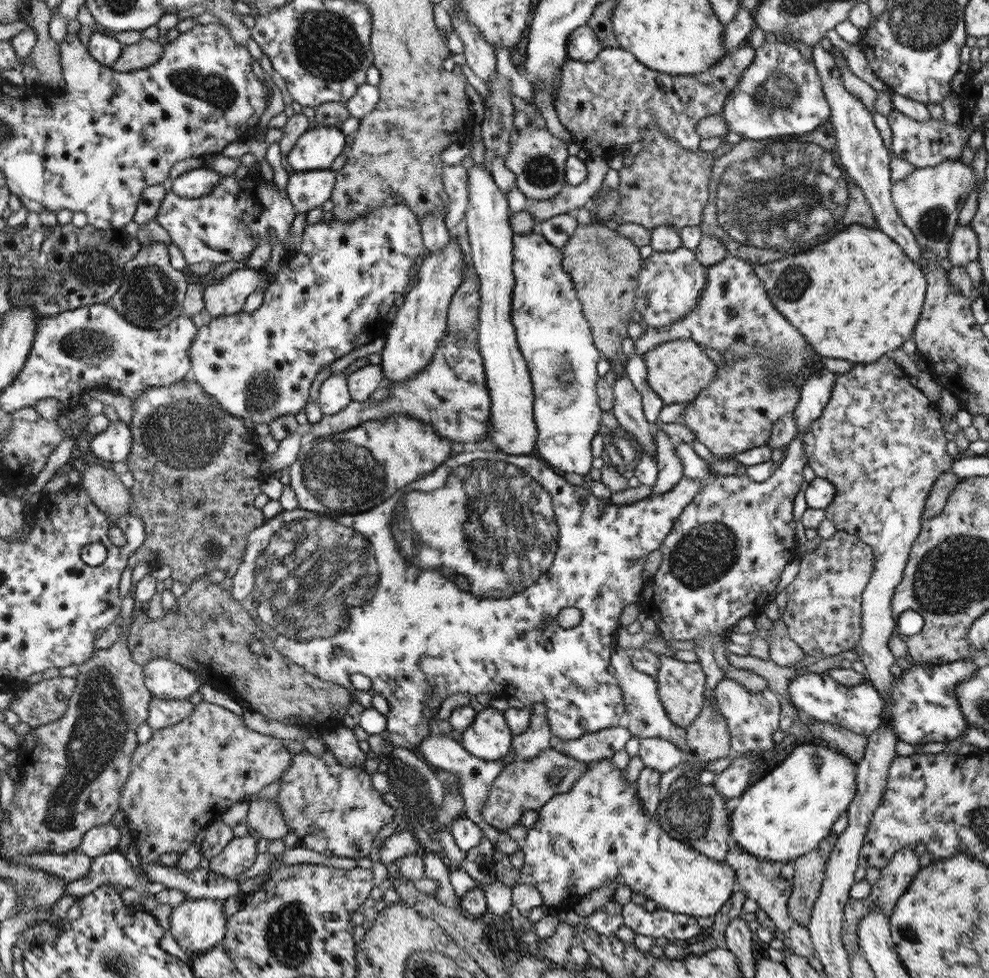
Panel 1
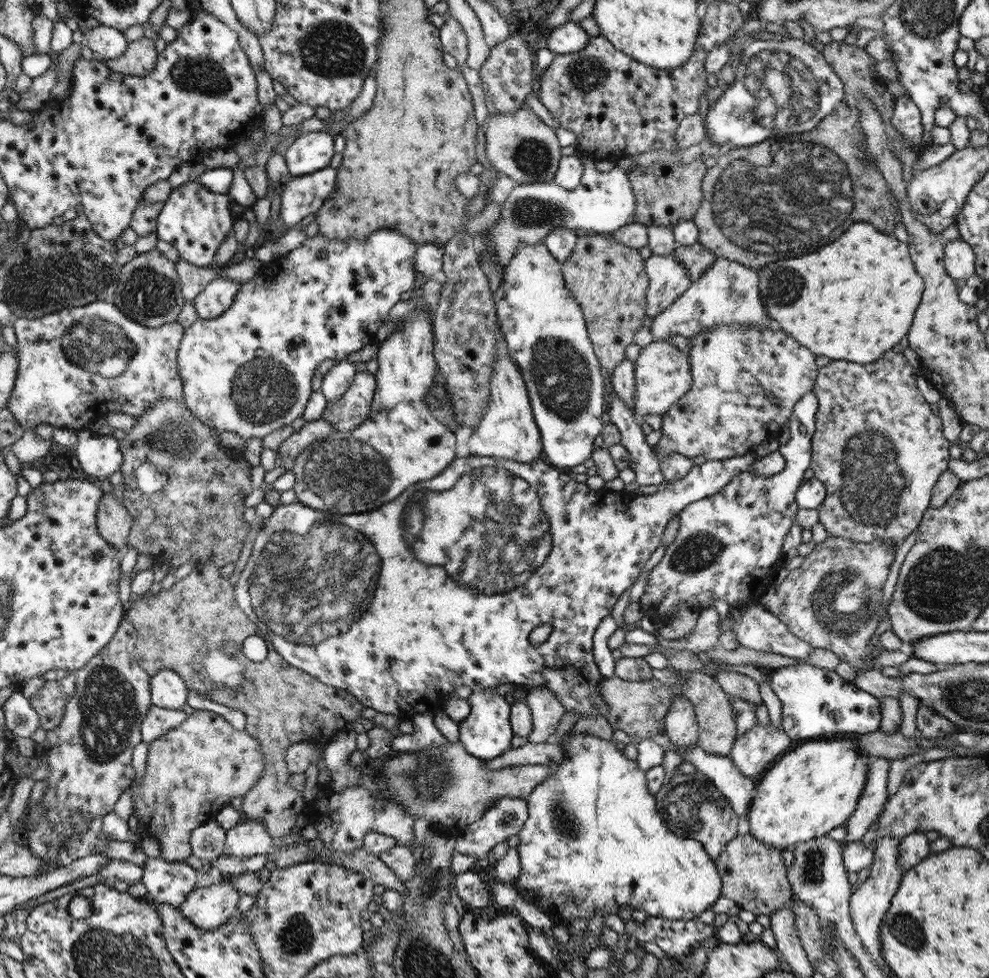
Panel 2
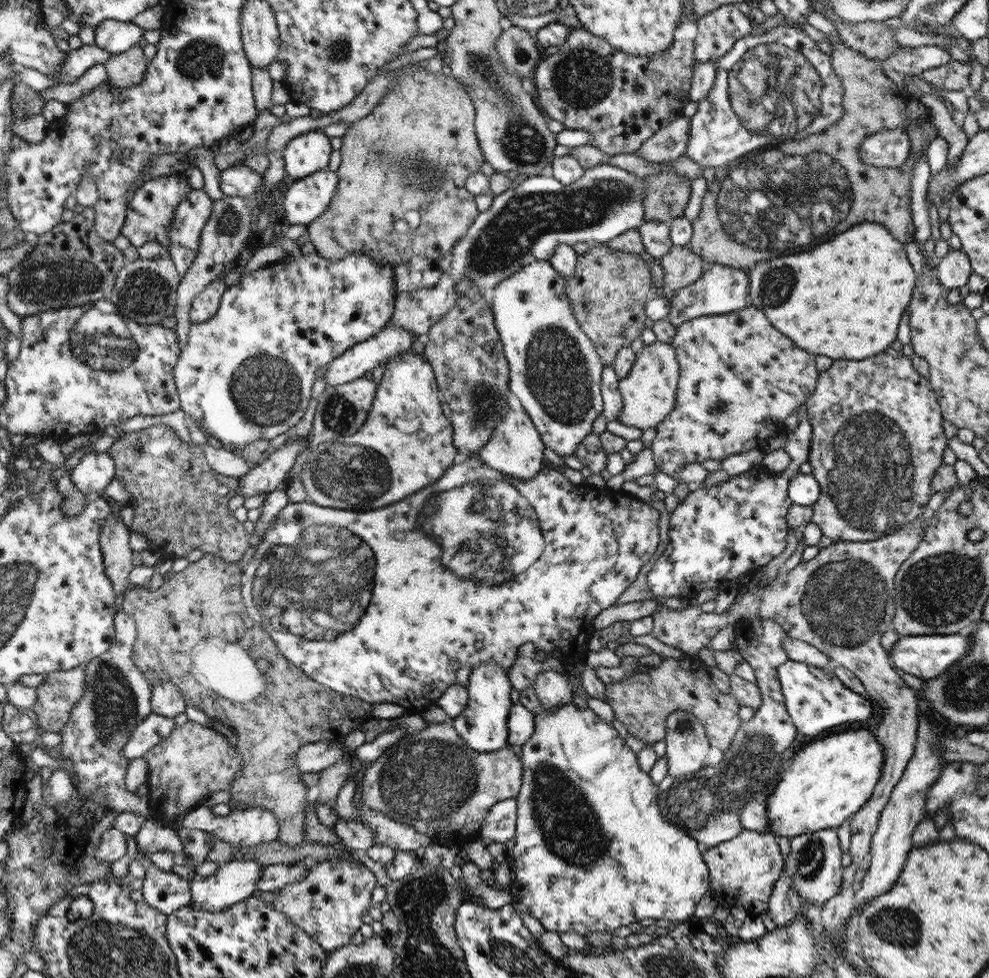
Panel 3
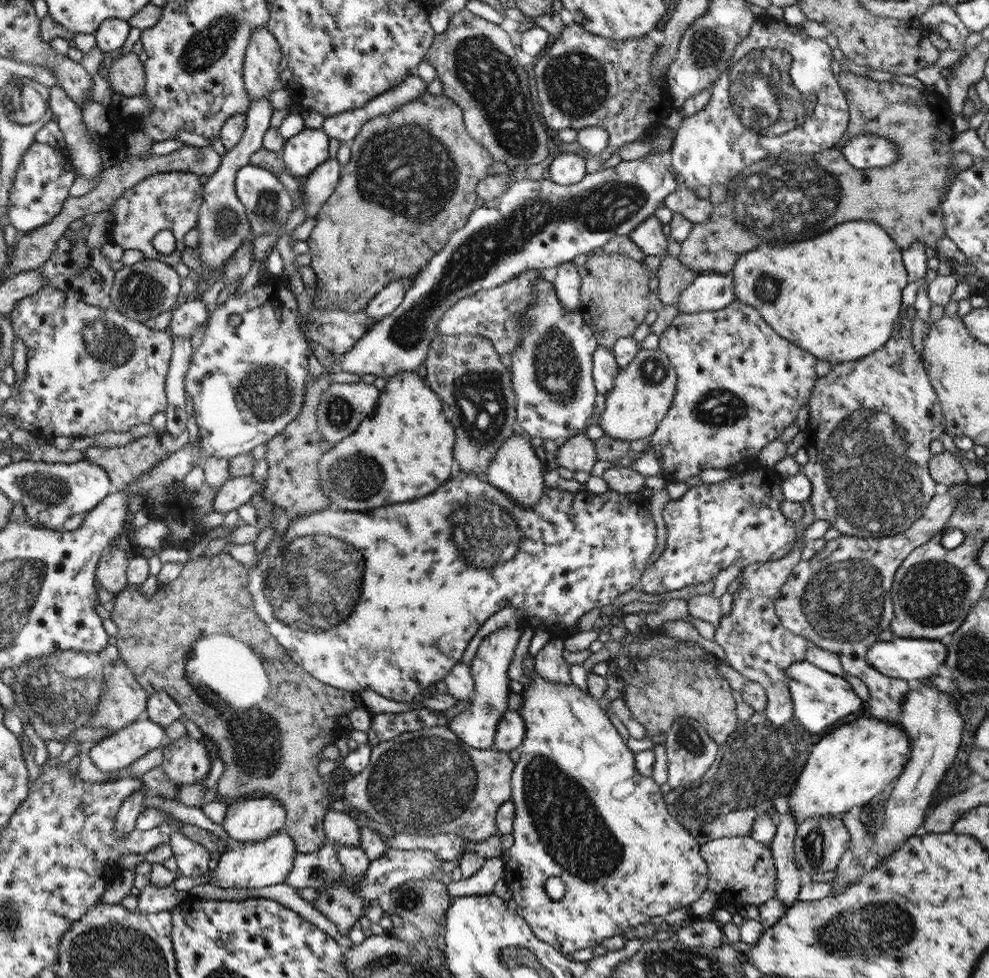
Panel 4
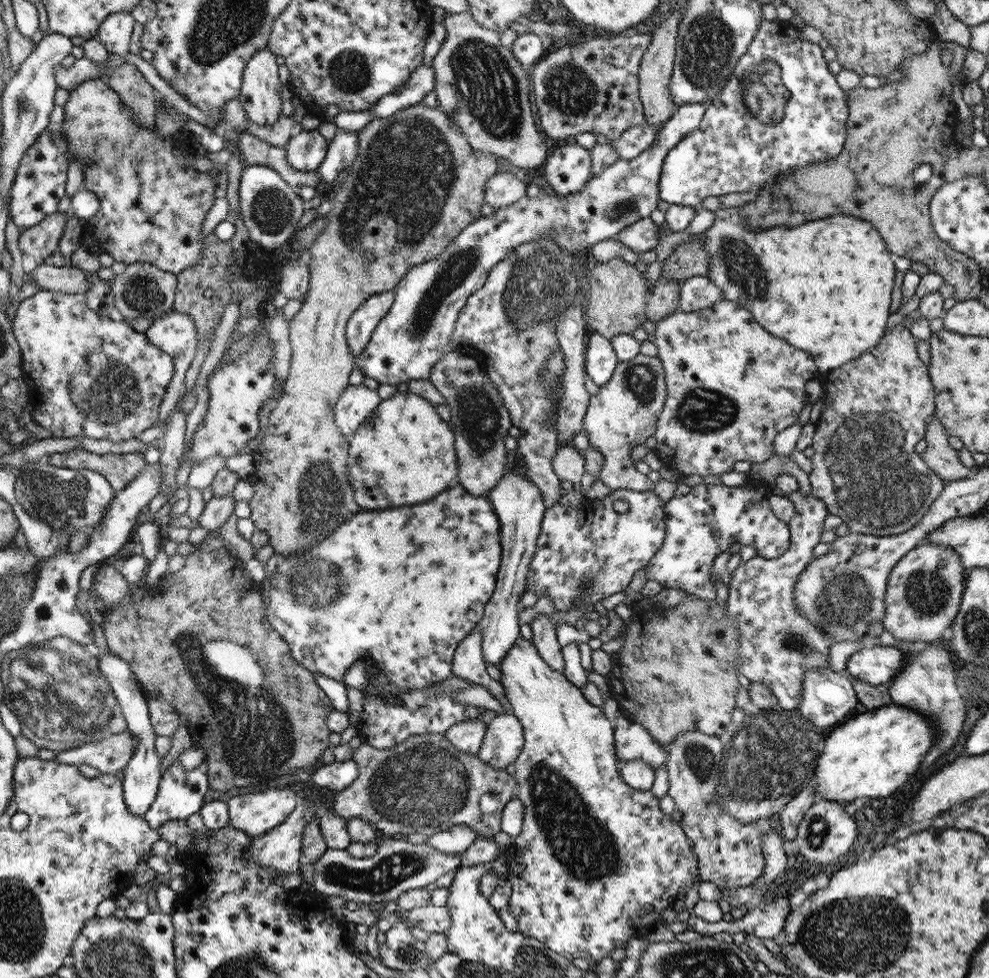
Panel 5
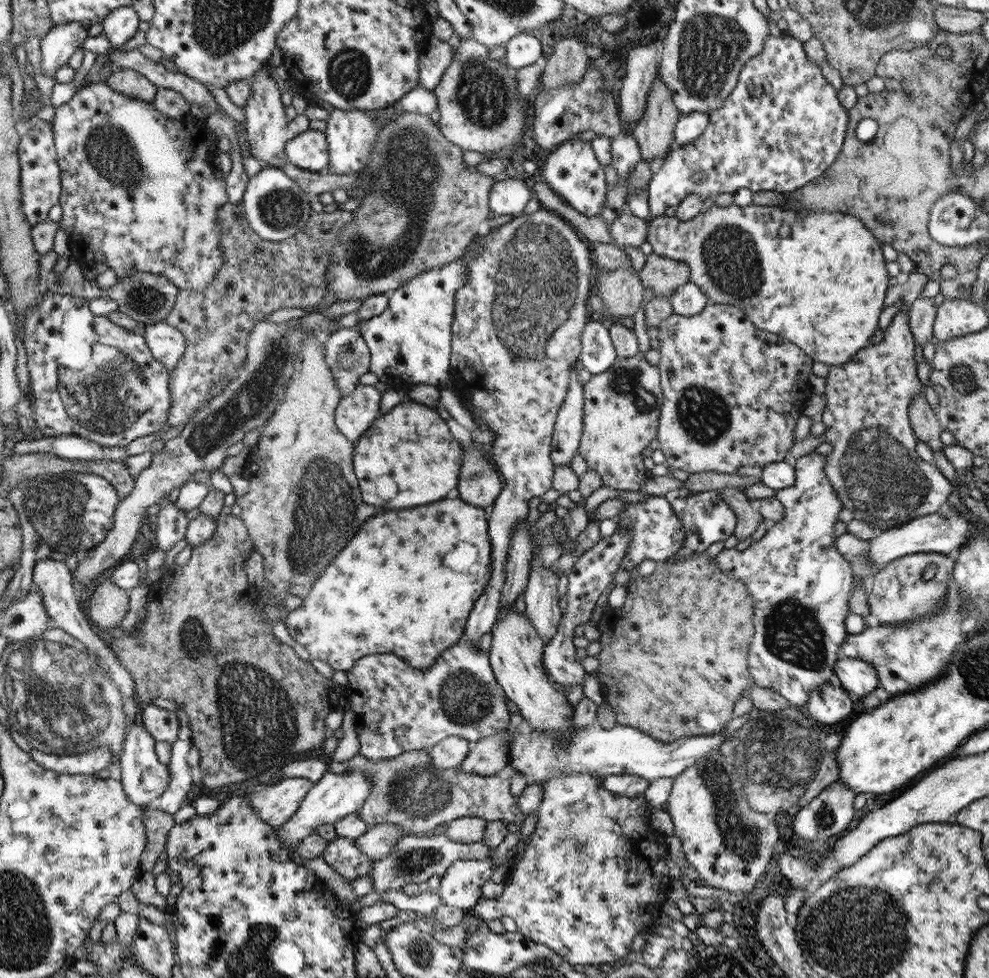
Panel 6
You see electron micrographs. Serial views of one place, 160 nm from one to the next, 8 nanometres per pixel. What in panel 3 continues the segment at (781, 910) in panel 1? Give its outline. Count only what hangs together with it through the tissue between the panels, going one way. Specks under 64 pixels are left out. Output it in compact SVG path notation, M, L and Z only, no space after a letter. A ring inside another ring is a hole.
M743 829L738 837L704 851L702 858L708 866L711 880L709 892L726 900L729 905L745 907L751 915L767 914L771 892L787 862L776 839L768 832L759 834Z

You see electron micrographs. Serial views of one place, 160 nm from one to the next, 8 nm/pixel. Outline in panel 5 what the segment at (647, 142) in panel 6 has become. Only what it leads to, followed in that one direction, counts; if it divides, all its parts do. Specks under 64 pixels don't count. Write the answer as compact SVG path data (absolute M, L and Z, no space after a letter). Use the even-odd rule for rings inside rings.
M682 2L680 8L676 8L658 29L653 30L650 46L648 45L648 49L646 49L639 64L639 99L643 104L645 122L657 126L658 129L670 120L678 107L671 97L669 84L673 73L673 64L675 63L678 26L680 26L680 20L684 16L684 10L686 10L685 2Z

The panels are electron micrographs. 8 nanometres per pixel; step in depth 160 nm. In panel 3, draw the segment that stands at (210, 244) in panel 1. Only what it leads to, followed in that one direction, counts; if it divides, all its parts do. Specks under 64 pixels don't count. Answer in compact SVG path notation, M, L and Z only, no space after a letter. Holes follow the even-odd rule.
M193 188L179 205L173 224L169 226L171 244L185 246L197 254L201 245L201 230L212 212L212 203L205 191Z

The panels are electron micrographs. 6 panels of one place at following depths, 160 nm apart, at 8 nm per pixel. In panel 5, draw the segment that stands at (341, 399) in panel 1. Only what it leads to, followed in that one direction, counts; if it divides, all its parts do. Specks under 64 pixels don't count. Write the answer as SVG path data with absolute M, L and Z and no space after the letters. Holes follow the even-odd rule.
M698 102L684 103L677 107L670 120L659 129L652 146L647 148L640 157L630 161L618 159L600 174L591 176L589 182L578 194L560 195L560 197L558 194L551 193L540 193L536 197L525 194L518 202L506 208L498 208L492 215L481 216L469 224L442 254L430 262L413 266L405 274L404 280L395 290L396 300L393 302L392 308L377 324L371 341L363 350L362 355L355 358L355 366L362 371L365 377L373 378L380 384L403 387L412 380L429 379L434 365L453 350L451 340L455 322L461 308L464 308L467 298L486 282L490 269L497 262L511 255L517 246L541 237L544 233L554 233L557 236L557 243L565 253L567 250L571 255L585 256L585 252L588 252L588 248L594 243L616 238L625 226L641 218L649 217L650 213L657 208L662 165L664 165L669 150L672 150L678 142L700 126L706 105L706 103Z

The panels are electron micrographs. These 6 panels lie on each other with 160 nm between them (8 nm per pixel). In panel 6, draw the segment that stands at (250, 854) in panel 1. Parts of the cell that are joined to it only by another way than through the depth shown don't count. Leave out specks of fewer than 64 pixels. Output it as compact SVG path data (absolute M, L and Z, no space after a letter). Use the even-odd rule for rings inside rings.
M307 778L281 779L248 798L259 817L274 827L288 822L294 816L312 788L313 782Z

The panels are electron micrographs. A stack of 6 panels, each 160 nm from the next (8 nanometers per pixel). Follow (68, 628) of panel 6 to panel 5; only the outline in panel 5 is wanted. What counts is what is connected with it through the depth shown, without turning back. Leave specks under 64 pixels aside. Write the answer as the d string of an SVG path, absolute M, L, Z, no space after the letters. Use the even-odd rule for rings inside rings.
M109 651L98 652L101 675L109 682L119 704L119 712L123 714L127 722L127 730L133 734L135 749L129 764L123 769L124 773L124 797L130 812L135 815L144 815L150 805L156 800L161 781L160 757L157 755L156 744L159 742L155 730L152 728L149 717L148 699L145 697L141 682L130 668L130 665L122 658Z

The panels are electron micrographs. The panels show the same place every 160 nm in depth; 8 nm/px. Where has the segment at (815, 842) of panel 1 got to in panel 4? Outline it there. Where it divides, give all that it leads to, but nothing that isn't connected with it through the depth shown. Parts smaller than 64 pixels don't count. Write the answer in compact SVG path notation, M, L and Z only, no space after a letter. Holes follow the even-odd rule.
M874 716L856 718L851 723L834 729L832 734L828 734L828 738L824 736L818 744L814 744L802 772L786 793L790 799L789 811L798 825L810 817L842 816L853 806L863 806L874 796L884 792L884 788L900 776L910 755L911 740L900 725Z

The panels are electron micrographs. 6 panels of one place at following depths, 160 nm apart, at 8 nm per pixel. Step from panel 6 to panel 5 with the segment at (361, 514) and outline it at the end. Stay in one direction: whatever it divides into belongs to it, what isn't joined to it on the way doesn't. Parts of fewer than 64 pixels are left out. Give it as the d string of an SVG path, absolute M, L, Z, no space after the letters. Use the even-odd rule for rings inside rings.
M418 104L418 105L412 105L409 106L408 108L405 109L400 109L398 112L395 112L392 114L392 116L386 117L386 118L374 118L372 119L372 122L369 122L362 130L358 131L358 136L359 136L359 150L358 150L358 156L356 159L354 159L354 165L351 166L348 176L343 179L342 182L339 182L338 184L334 185L333 187L329 188L329 194L328 197L331 199L331 201L334 203L334 208L330 213L327 215L329 218L329 221L327 222L327 226L318 235L318 238L314 241L314 244L309 248L310 256L307 257L309 269L311 272L311 279L309 282L309 287L308 287L308 292L307 292L307 297L303 301L302 308L300 311L295 315L295 317L289 322L289 342L291 344L291 349L292 349L292 361L290 364L290 374L286 378L286 384L284 385L284 390L282 393L282 396L280 396L280 399L278 402L275 404L275 408L270 412L270 422L268 424L268 428L266 428L266 432L264 434L264 438L262 438L260 445L258 445L258 449L253 451L253 455L255 457L255 474L253 474L250 478L249 486L254 489L254 495L252 498L250 498L249 501L249 507L252 512L250 513L250 520L255 523L255 528L258 530L263 530L268 534L269 536L269 545L272 546L275 550L276 554L280 554L280 556L286 557L286 556L291 556L291 554L297 554L298 552L305 552L310 546L313 546L315 542L319 542L319 540L323 540L325 536L329 536L333 530L336 530L338 526L342 526L350 516L354 516L354 514L358 514L358 512L362 512L362 508L360 508L360 505L354 500L354 492L352 492L352 488L350 488L350 483L349 483L349 438L345 434L342 434L342 431L336 424L336 419L334 418L334 405L336 405L336 402L338 401L338 398L340 395L342 395L342 392L346 390L346 387L349 386L349 378L351 375L352 370L355 368L355 358L350 355L350 351L348 348L348 343L346 340L346 327L347 327L347 322L350 320L350 317L352 314L354 314L354 311L368 298L372 297L373 295L377 295L386 291L392 291L396 290L398 285L402 280L405 278L405 274L413 267L425 262L430 262L431 260L434 260L439 254L442 254L448 246L450 246L450 243L459 235L469 224L472 224L475 220L478 220L482 215L480 212L482 212L482 204L485 203L485 194L484 194L484 189L485 189L485 184L486 181L491 177L494 176L498 172L498 160L500 158L496 157L495 155L490 155L488 153L482 153L482 150L474 150L471 146L470 143L467 142L466 137L459 131L459 128L451 122L451 118L447 116L447 114L443 111L442 108L436 107L436 108L431 108L428 107L426 104Z

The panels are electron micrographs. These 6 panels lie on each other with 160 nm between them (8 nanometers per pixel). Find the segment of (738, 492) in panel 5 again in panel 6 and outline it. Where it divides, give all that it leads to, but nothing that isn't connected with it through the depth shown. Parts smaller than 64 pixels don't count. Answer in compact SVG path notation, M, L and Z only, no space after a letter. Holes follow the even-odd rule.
M691 492L687 498L679 497L676 498L676 500L672 500L671 507L682 521L687 535L685 536L686 540L684 541L682 548L666 561L669 561L670 559L675 561L682 557L691 557L698 553L704 553L710 544L725 541L729 536L735 534L737 525L736 515L734 514L734 511L724 503L721 492Z

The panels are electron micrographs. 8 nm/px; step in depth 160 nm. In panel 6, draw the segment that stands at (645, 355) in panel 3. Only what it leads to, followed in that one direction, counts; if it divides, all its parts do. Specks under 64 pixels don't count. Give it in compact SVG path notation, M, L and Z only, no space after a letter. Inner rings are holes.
M641 351L631 358L617 358L612 368L602 374L592 375L592 379L584 384L583 430L577 452L587 462L589 469L600 475L604 487L624 492L639 491L649 479L648 469L643 463L642 450L657 438L663 403L659 369L650 365Z

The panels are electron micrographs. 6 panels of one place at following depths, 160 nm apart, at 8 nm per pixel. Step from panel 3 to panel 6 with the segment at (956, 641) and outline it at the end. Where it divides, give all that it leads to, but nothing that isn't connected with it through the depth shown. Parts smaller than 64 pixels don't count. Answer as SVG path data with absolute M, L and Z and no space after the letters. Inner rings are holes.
M841 656L833 669L833 680L853 696L862 698L879 686L877 672L863 659Z

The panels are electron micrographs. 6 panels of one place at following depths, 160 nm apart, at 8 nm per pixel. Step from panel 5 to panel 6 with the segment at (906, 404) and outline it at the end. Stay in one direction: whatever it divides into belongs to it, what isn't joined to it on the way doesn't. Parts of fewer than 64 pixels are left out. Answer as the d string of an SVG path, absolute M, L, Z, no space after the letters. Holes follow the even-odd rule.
M902 307L892 319L892 322L887 326L884 332L884 337L879 344L867 346L864 350L860 350L854 358L850 359L850 362L842 365L830 365L828 372L828 377L826 380L826 407L822 413L822 421L826 426L826 432L824 438L825 442L830 443L833 446L833 451L830 455L824 457L825 460L825 473L838 496L838 500L842 502L842 507L847 508L850 512L854 513L856 520L866 520L869 524L871 523L874 527L873 538L880 535L882 530L888 530L889 528L898 528L911 520L918 517L923 517L930 515L932 513L938 512L938 509L948 503L948 497L950 496L950 489L954 485L936 467L936 465L930 465L926 461L919 457L916 452L916 437L912 433L912 425L908 421L908 406L912 404L912 400L916 396L925 396L922 393L924 386L921 384L917 376L917 360L915 359L914 347L916 346L916 341L914 340L913 334L911 333L911 328L909 327L909 312L906 312Z

